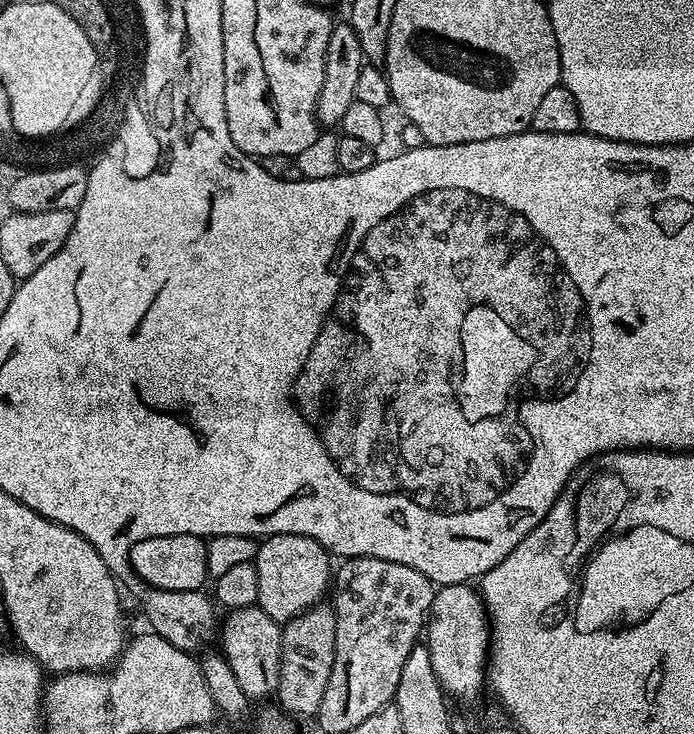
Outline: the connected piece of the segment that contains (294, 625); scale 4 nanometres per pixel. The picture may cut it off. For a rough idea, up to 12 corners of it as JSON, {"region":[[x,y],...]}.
{"region":[[334,610],[280,630],[279,711],[315,717],[334,667]]}

